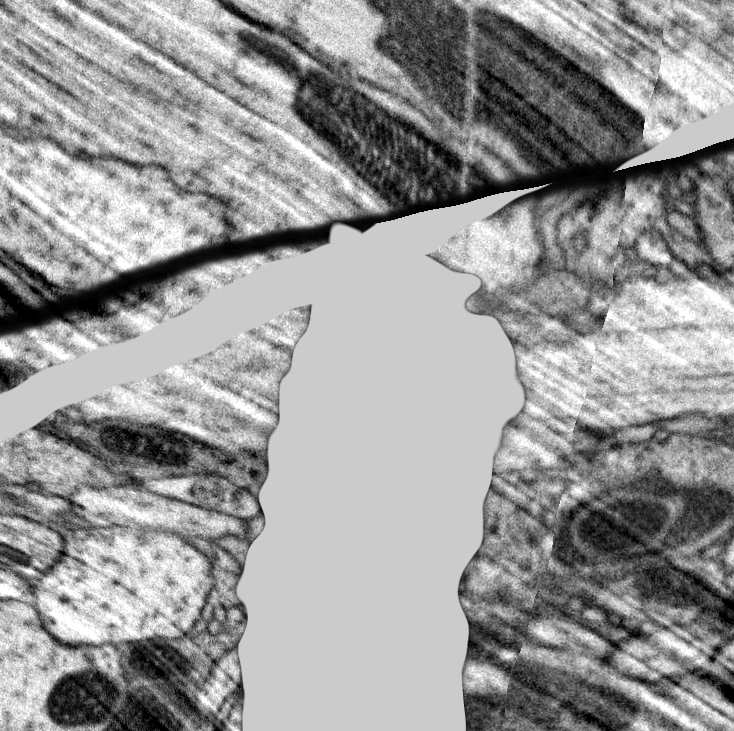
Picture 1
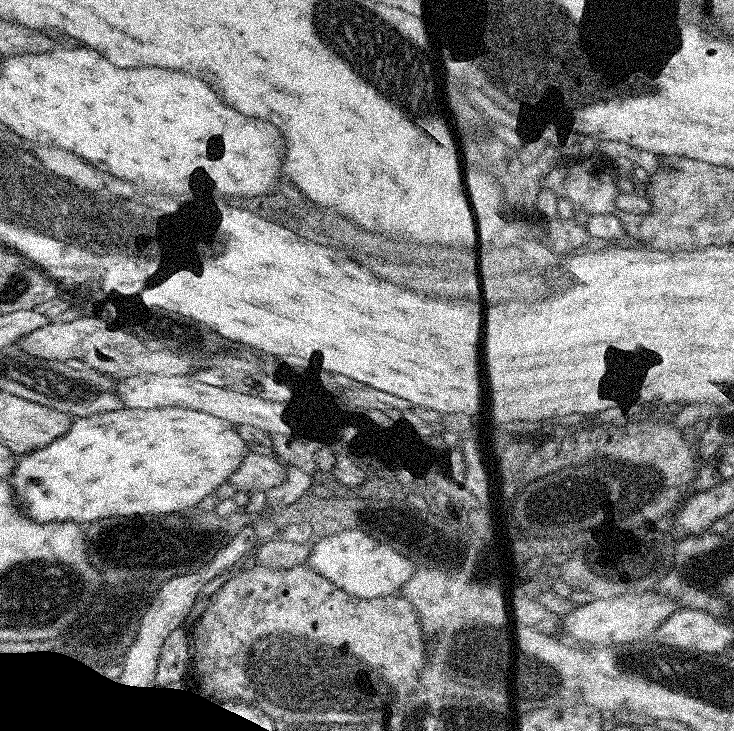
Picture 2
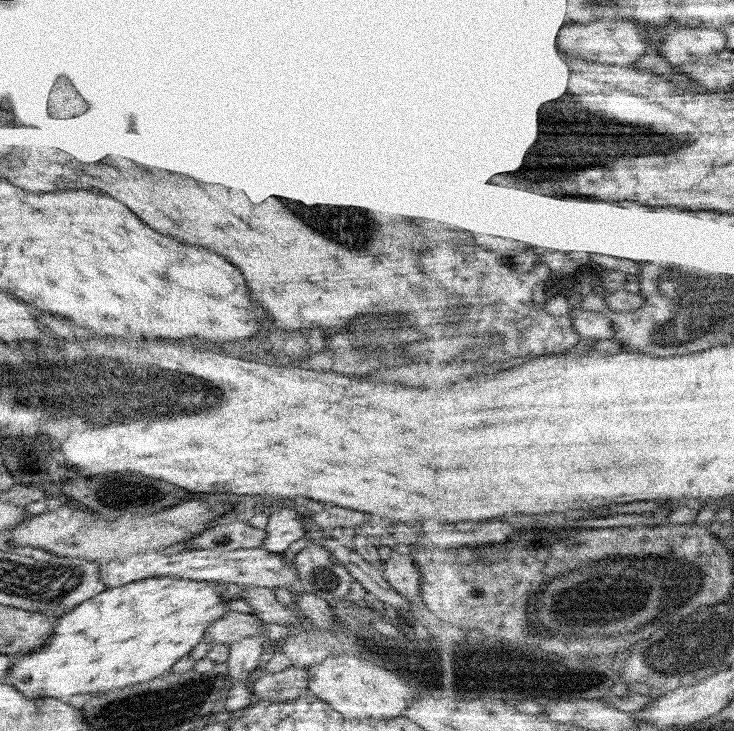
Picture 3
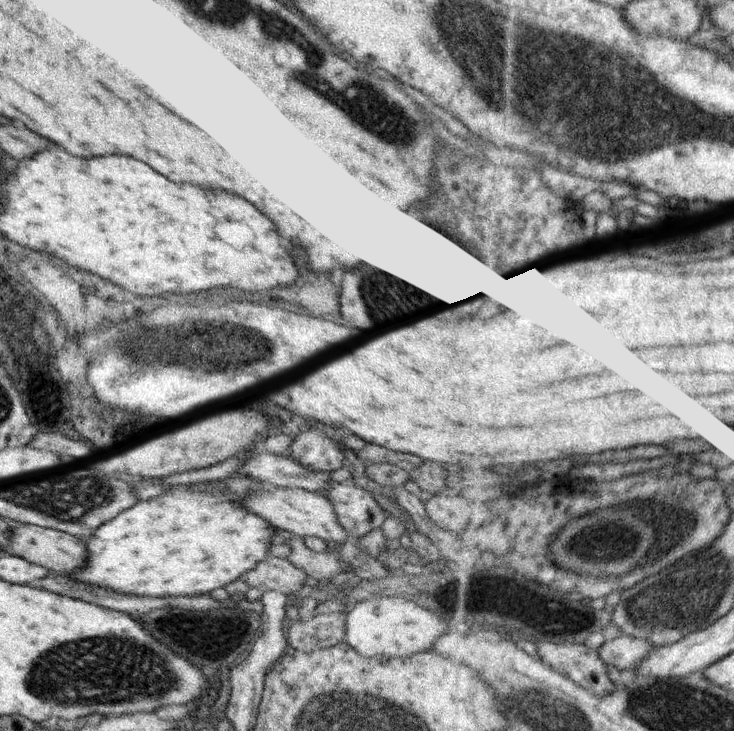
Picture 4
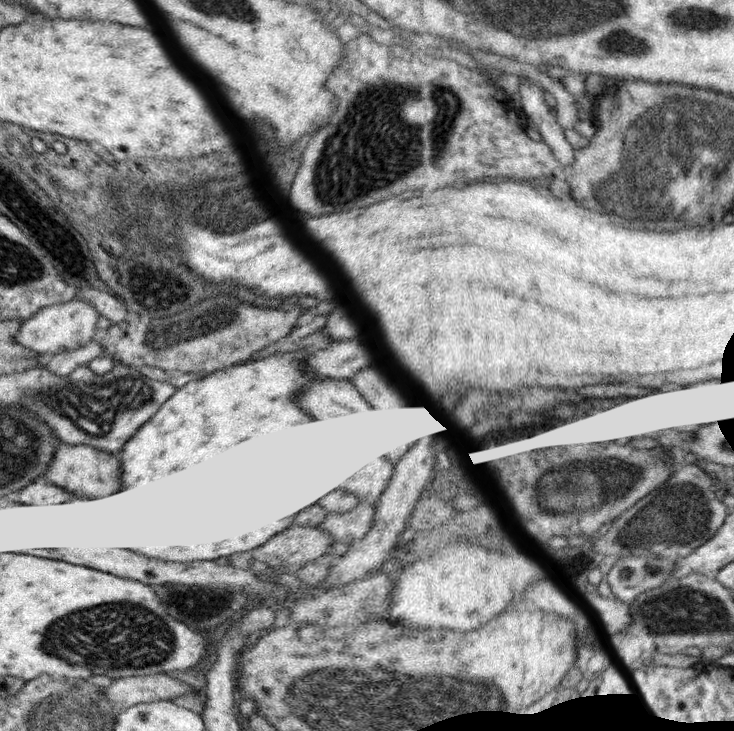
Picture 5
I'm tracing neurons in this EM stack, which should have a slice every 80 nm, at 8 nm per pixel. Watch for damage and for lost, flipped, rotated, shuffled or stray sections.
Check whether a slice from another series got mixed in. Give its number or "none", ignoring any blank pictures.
none

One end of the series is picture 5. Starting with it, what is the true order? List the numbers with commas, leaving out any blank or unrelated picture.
5, 4, 3, 2, 1

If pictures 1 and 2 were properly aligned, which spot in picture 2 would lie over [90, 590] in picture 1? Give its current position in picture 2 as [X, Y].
[60, 469]

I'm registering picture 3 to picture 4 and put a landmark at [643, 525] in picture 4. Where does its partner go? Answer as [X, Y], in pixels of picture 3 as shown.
[638, 580]

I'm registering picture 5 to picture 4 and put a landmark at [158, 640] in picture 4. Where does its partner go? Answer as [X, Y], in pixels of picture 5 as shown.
[153, 609]

